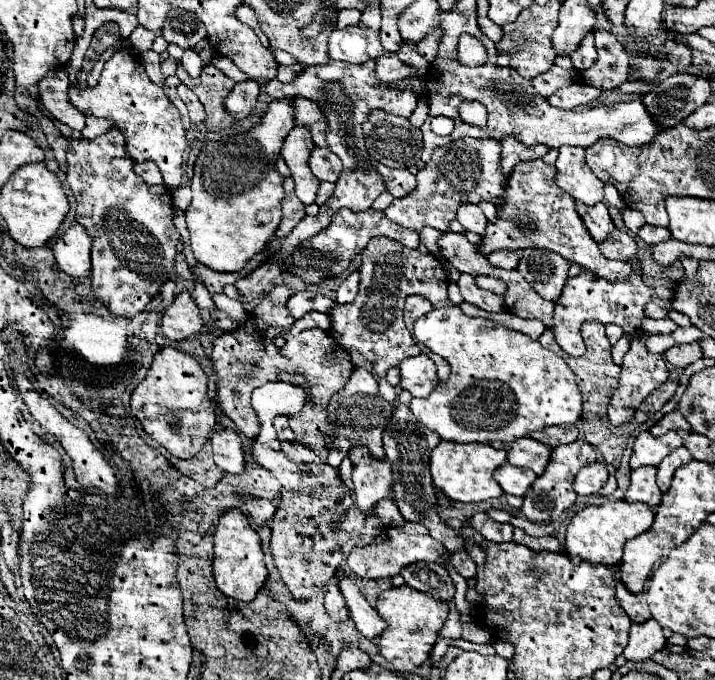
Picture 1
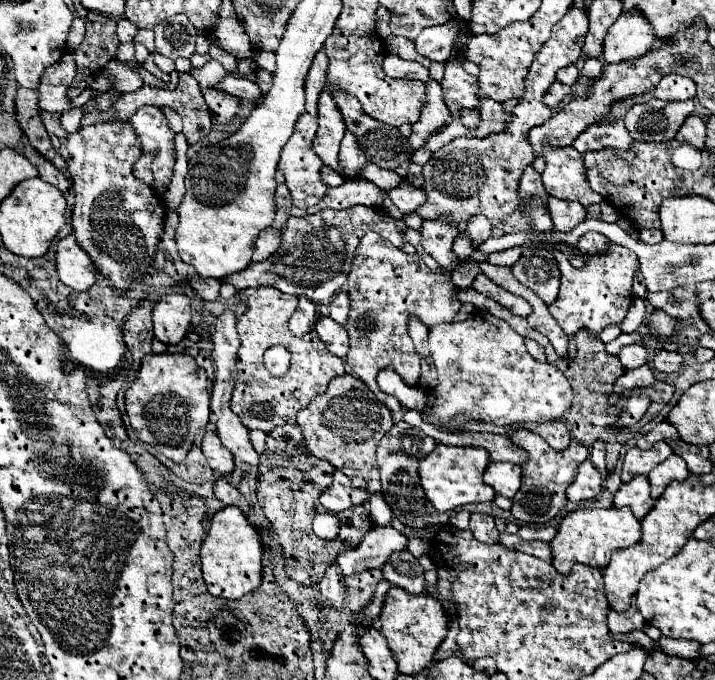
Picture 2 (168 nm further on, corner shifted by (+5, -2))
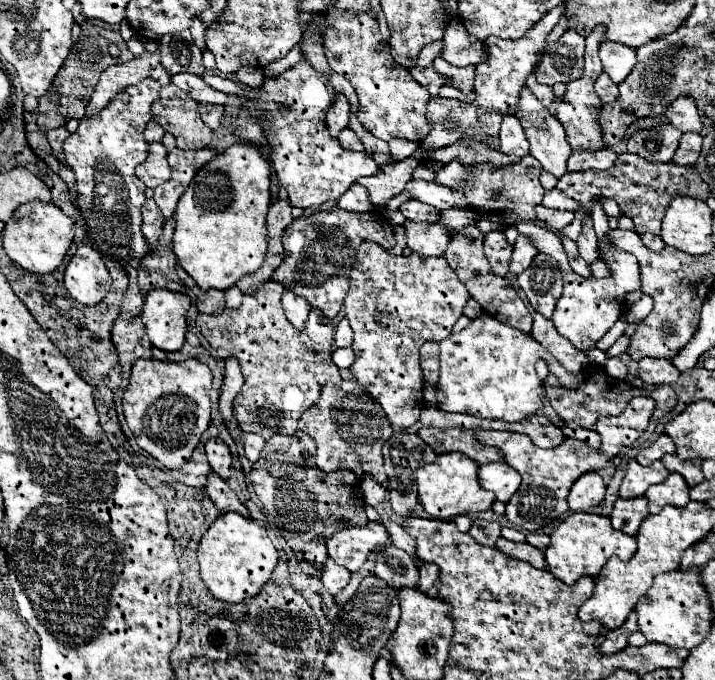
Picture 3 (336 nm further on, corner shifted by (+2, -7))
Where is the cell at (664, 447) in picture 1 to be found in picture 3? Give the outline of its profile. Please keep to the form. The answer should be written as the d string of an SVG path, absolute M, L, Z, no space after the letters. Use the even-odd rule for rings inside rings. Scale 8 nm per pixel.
M629 460L627 474L621 482L621 498L635 498L643 496L649 486L663 482L669 476L669 470L663 466L663 462L653 462L651 466L641 466L635 460Z

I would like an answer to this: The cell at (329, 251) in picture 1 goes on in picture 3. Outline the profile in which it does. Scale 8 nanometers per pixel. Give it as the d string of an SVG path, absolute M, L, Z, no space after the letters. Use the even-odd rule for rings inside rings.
M333 208L315 212L311 216L295 218L283 232L287 256L283 258L271 280L283 284L285 290L291 290L297 296L305 298L311 306L321 308L323 314L333 320L341 310L343 298L347 296L349 272L355 262L355 254L365 240L379 242L387 250L395 246L393 226L381 212L375 212L373 216L373 212L355 214L341 208Z

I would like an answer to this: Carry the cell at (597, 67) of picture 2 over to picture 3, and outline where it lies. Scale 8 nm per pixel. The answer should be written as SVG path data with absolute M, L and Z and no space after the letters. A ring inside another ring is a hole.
M601 72L599 78L595 80L595 92L601 98L601 102L613 102L619 96L617 84L613 84L605 72Z

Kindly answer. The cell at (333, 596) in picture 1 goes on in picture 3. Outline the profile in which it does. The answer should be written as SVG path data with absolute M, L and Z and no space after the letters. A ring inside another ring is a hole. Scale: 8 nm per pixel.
M331 558L325 560L323 564L323 570L321 570L321 580L325 584L325 588L337 596L347 584L349 584L349 578L351 578L351 572L347 572L347 568L335 564Z

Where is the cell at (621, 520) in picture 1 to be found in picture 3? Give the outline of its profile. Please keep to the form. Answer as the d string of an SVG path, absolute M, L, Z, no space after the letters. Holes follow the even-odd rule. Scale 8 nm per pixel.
M575 512L575 514L569 514L557 526L557 530L551 534L551 544L545 550L545 560L547 560L547 570L553 576L557 576L561 582L571 586L581 576L595 578L613 554L619 556L621 560L629 560L635 554L635 550L637 550L635 536L629 536L629 534L623 534L621 530L615 530L607 516Z

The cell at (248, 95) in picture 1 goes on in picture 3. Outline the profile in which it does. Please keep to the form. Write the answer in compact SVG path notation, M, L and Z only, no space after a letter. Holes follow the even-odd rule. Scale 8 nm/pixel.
M201 104L201 106L199 106L199 112L201 112L201 120L203 120L211 130L217 130L219 124L221 124L221 118L223 118L225 108L223 108L223 106L217 106L217 104Z

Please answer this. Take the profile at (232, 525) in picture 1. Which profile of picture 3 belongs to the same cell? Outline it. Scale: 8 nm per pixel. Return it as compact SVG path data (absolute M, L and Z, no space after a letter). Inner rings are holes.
M225 512L217 518L201 540L201 578L209 592L223 602L237 604L255 596L269 580L277 564L277 550L257 520L243 518L237 512Z

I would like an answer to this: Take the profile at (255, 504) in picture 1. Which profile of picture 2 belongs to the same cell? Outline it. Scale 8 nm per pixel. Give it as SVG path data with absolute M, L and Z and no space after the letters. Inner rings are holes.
M218 479L214 483L214 495L216 495L216 499L222 501L222 505L234 505L234 507L242 509L242 513L250 511L250 505L244 499L244 495L236 489L236 485L228 483L226 479Z

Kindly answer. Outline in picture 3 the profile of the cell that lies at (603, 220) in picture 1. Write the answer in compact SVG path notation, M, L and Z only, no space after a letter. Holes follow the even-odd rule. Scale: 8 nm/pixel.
M539 204L535 208L535 212L537 212L539 220L545 220L555 230L563 230L567 224L573 222L573 212L569 212L569 210L549 210Z

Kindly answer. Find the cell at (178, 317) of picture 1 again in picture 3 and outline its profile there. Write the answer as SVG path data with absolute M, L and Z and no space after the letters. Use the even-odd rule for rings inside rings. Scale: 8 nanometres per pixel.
M151 290L145 296L143 324L153 346L175 352L185 344L187 332L187 310L191 308L191 298L187 294L171 290Z

